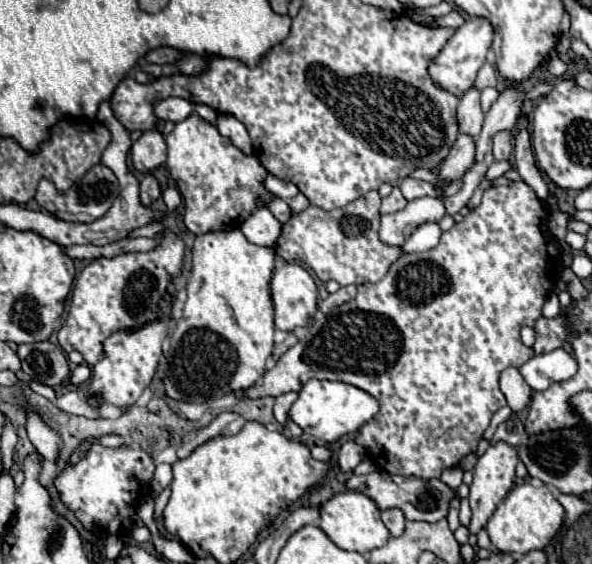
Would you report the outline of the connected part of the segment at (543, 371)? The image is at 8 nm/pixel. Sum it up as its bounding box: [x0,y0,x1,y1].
[520,349,576,391]

